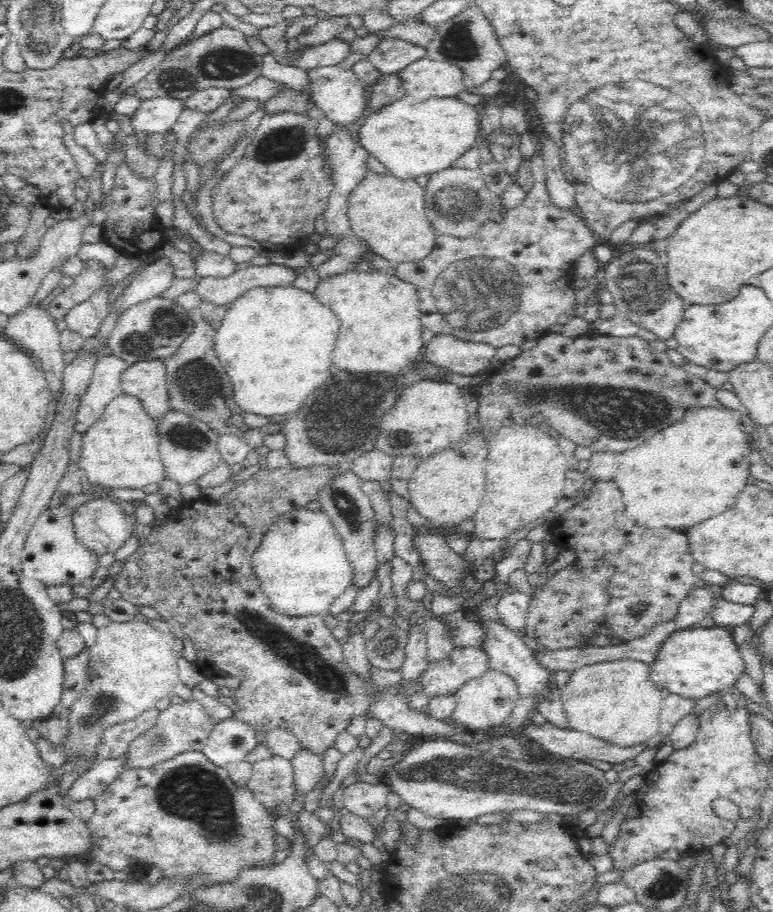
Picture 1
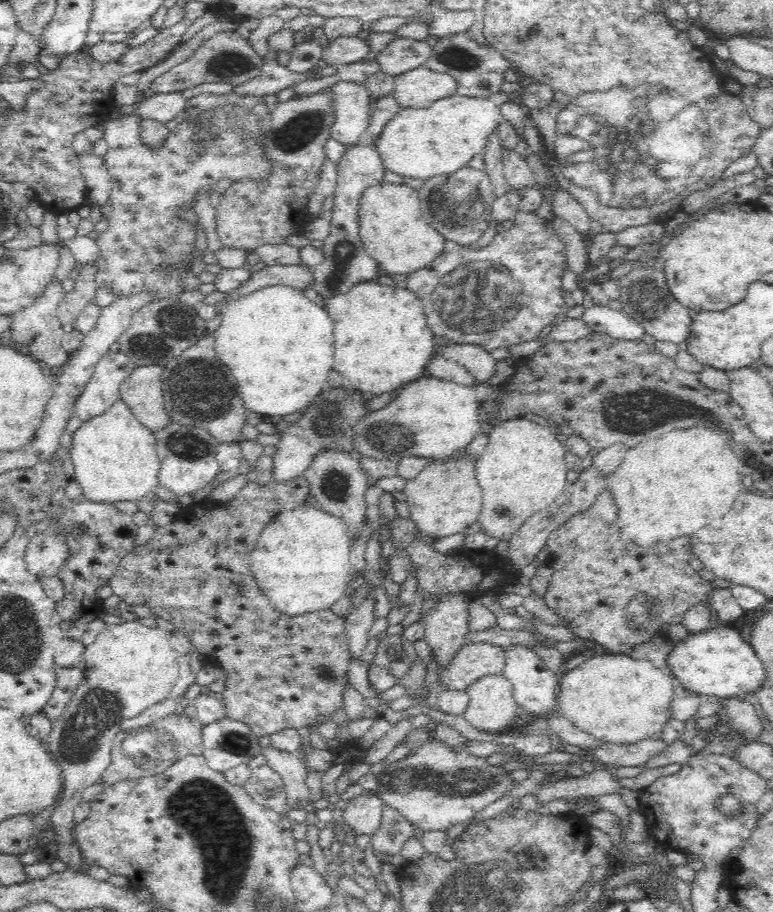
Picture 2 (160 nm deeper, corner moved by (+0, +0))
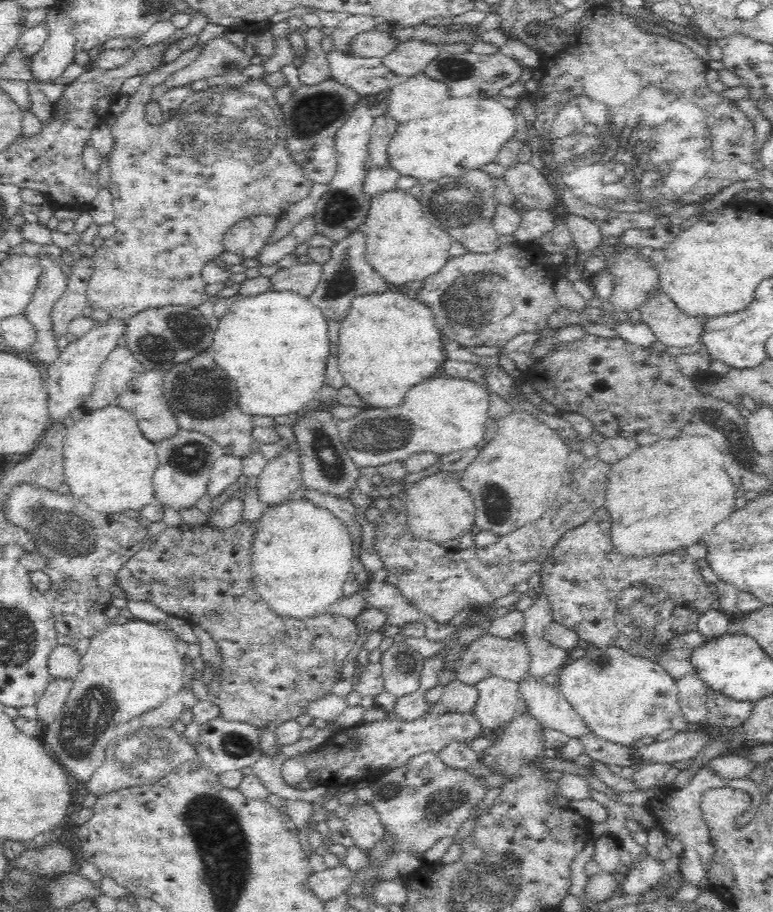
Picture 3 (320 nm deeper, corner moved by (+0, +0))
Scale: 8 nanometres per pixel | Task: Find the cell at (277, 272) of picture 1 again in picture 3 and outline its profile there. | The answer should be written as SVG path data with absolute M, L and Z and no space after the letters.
M298 263L296 266L278 270L270 281L274 291L292 291L309 298L322 278L322 263Z

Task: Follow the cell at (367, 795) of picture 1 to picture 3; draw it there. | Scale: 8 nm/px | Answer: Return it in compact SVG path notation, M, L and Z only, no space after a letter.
M357 802L343 817L344 825L354 839L354 846L369 852L383 839L385 827L371 803Z

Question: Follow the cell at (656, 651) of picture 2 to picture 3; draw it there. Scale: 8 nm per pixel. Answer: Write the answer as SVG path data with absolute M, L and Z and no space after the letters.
M696 629L693 632L680 634L680 636L672 638L666 644L666 648L653 660L656 660L675 680L686 674L694 674L694 665L692 665L690 658L692 658L692 652L696 648L700 648L705 641L705 636Z

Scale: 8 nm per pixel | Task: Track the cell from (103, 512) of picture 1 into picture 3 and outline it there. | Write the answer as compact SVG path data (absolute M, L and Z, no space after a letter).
M20 483L8 494L3 510L8 522L13 522L22 528L30 530L36 542L35 551L46 557L50 564L42 568L52 582L50 590L43 595L50 605L52 617L57 630L58 644L75 646L79 640L91 639L98 631L111 624L106 610L112 602L110 588L118 585L119 573L150 539L147 527L138 523L138 520L128 517L125 513L106 514L92 510L83 503L76 502L70 494L58 493L34 483Z

